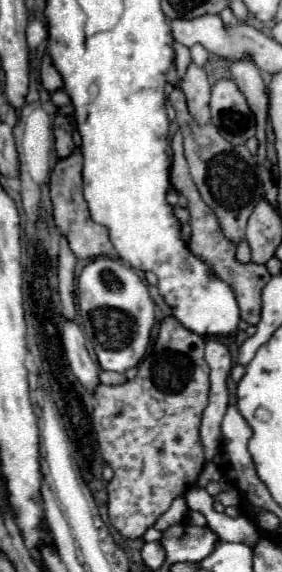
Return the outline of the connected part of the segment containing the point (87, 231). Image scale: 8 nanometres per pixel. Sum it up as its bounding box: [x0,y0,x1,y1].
[51,148,115,258]

